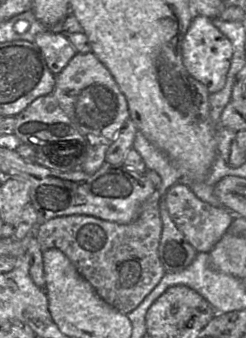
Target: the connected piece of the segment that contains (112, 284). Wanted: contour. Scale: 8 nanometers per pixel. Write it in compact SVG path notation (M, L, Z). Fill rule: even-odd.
M155 191L141 206L137 218L129 224L86 215L59 216L41 224L35 238L43 251L50 248L61 250L105 302L127 315L140 305L166 274L158 254L162 198Z

